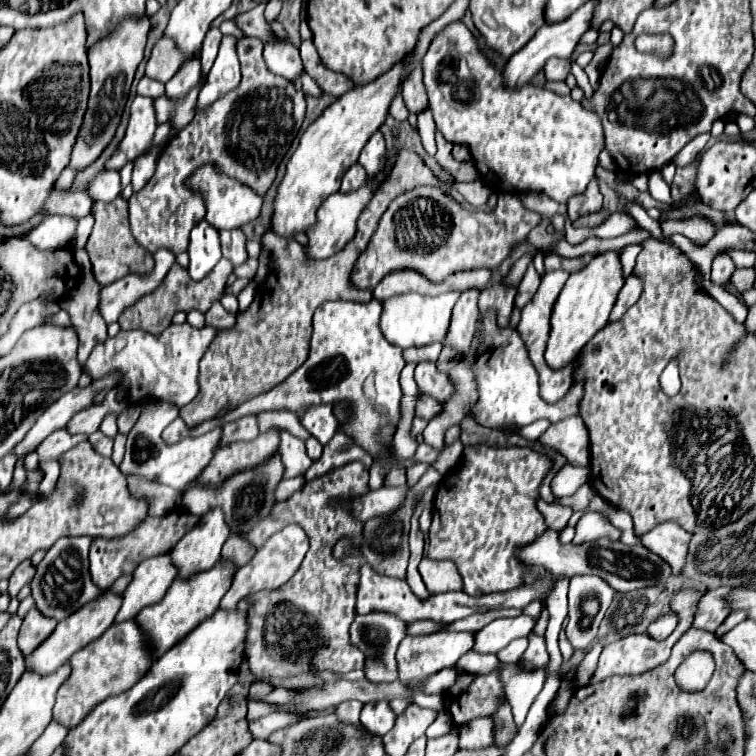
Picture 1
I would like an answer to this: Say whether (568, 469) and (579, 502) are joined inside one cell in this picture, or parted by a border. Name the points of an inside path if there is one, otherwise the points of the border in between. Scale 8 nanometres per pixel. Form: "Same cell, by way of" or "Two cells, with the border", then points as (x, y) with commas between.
Two cells, with the border (556, 498), (572, 495), (581, 485), (588, 482)

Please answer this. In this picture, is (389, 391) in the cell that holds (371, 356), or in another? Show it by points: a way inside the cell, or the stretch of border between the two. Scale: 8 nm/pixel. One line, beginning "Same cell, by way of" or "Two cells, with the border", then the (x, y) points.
Same cell, by way of (381, 375)

